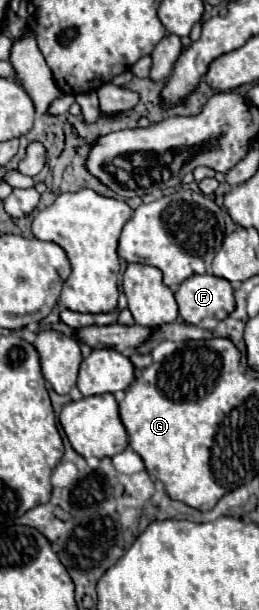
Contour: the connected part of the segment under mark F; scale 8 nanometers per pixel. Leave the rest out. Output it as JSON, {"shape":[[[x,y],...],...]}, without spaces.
{"shape":[[[213,274],[191,276],[175,292],[179,316],[187,324],[199,324],[205,318],[223,320],[235,310],[233,288],[225,278]]]}

